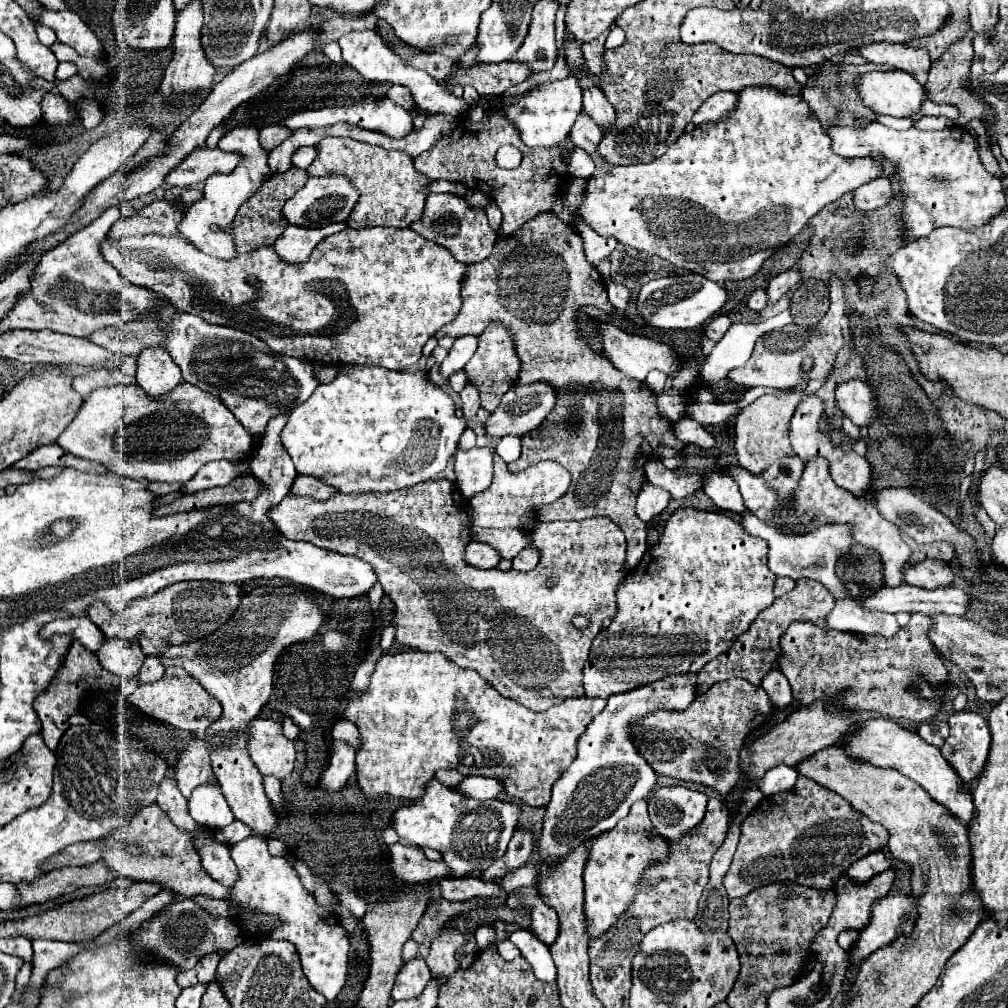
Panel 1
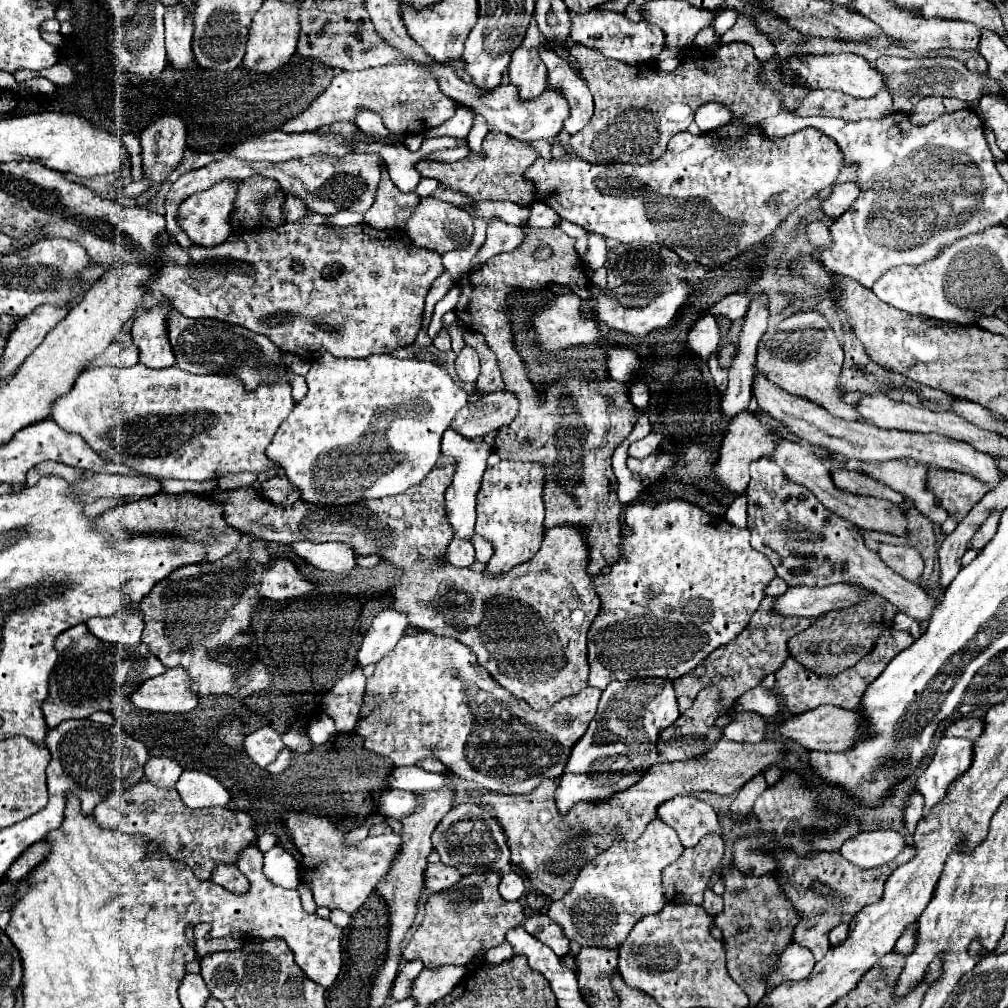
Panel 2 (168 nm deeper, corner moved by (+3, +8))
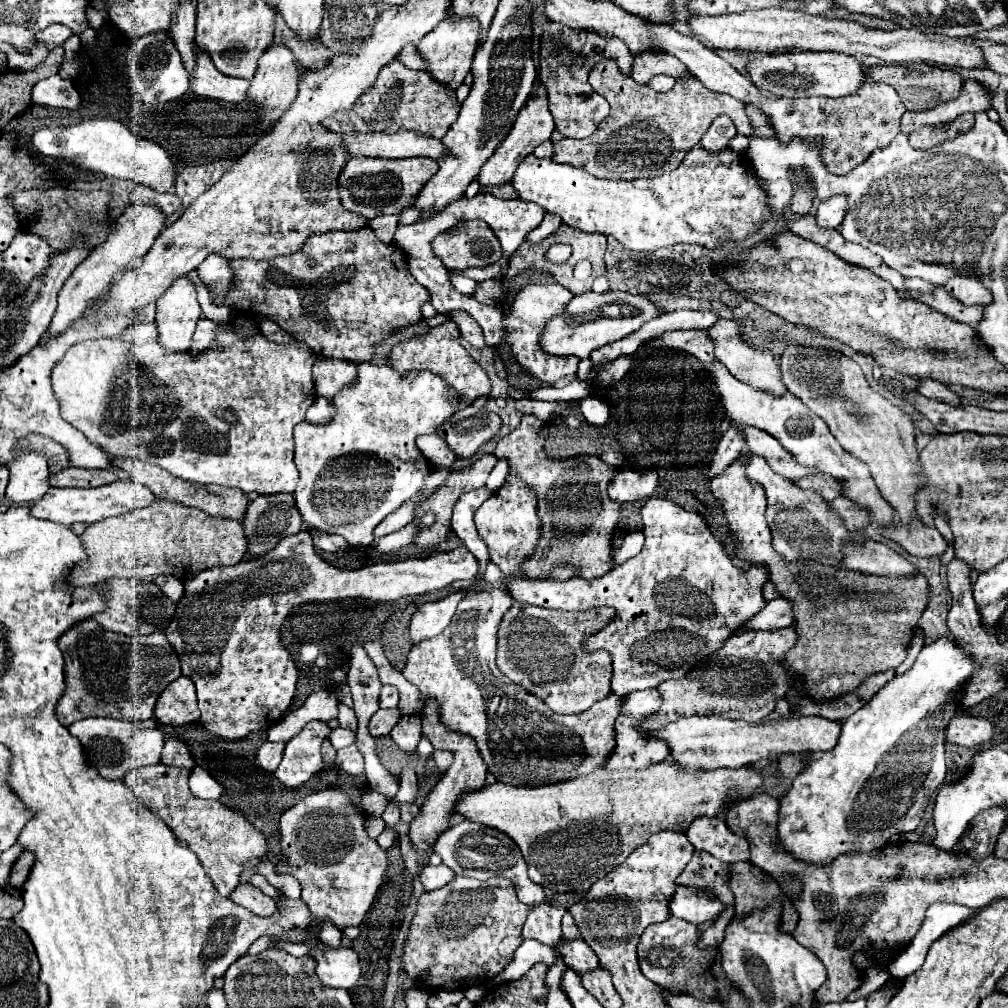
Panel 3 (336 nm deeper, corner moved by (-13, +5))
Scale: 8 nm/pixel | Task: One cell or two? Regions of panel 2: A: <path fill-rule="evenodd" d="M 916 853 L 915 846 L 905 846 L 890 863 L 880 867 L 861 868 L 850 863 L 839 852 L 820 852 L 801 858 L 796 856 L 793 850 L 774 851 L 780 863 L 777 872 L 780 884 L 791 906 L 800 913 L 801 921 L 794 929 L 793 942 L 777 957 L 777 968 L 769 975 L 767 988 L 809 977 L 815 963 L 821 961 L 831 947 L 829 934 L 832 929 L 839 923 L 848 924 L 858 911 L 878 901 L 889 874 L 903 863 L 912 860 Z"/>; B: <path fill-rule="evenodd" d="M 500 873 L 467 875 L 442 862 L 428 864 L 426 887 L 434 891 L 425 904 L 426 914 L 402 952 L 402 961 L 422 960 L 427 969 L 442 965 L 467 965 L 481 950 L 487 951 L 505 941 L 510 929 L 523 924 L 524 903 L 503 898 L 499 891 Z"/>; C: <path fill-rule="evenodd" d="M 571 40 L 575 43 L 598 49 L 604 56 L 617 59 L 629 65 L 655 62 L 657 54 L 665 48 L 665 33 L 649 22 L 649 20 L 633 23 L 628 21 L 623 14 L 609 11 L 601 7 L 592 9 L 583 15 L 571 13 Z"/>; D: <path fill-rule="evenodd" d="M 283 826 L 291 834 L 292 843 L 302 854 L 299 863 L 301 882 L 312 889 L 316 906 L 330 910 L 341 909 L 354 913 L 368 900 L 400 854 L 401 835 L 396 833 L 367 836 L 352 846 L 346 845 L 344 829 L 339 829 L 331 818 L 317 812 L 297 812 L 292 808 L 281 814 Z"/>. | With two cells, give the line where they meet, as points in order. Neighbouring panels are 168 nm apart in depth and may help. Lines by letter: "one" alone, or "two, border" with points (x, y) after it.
A: two, border (793, 942), (805, 946), (811, 952), (816, 962)
B: two, border (465, 876), (454, 887), (434, 892)
C: one
D: one

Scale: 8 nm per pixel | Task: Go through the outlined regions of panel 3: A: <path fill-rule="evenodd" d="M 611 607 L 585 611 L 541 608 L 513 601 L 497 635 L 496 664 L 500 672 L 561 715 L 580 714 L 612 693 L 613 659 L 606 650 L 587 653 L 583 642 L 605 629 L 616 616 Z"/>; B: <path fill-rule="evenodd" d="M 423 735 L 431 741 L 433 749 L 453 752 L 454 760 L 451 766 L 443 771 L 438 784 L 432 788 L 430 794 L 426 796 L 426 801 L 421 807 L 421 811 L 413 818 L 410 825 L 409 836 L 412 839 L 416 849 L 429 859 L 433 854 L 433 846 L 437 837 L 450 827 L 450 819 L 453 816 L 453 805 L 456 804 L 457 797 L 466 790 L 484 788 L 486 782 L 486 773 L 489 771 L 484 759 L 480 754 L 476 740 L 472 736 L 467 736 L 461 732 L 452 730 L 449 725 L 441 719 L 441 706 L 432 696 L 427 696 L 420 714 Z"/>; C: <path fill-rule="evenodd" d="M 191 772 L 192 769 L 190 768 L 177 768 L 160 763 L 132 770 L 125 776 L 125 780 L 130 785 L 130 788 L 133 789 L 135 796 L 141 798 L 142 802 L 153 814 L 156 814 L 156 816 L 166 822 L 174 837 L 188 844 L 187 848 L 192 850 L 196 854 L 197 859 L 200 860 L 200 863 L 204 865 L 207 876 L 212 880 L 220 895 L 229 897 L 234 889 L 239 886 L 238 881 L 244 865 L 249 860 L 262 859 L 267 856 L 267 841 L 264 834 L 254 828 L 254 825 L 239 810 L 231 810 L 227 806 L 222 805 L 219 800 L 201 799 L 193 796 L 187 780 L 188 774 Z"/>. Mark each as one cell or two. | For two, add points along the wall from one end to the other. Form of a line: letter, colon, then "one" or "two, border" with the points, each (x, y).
A: one
B: one
C: one

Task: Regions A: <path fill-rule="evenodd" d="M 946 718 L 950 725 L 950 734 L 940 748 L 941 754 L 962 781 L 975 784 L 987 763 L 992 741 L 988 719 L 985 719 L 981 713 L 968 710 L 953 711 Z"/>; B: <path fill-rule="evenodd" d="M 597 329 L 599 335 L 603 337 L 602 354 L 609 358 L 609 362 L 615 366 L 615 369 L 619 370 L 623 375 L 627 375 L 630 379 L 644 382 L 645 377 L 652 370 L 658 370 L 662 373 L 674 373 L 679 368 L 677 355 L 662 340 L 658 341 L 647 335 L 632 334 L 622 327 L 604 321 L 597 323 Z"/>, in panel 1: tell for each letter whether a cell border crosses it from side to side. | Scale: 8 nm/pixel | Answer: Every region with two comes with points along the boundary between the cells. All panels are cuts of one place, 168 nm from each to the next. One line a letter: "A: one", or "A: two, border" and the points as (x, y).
A: one
B: one

